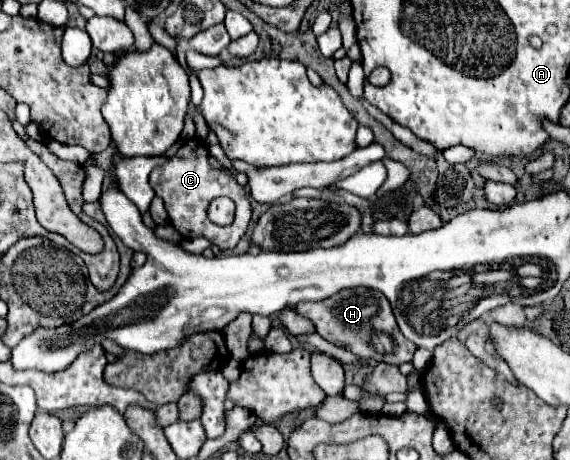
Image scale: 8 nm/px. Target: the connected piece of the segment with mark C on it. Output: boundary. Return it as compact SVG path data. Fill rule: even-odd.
M188 140L186 144L180 146L180 150L172 158L168 158L162 166L156 166L150 172L150 184L152 184L154 192L164 200L172 226L186 240L204 236L204 238L212 240L220 250L228 250L238 244L238 240L244 236L244 232L250 224L251 205L244 187L239 185L228 172L218 172L218 170L210 168L208 148L204 144L200 144L198 140ZM168 170L170 170L170 176L168 176ZM216 196L230 196L236 204L236 218L230 226L212 224L206 216L206 208L208 208L210 200Z

